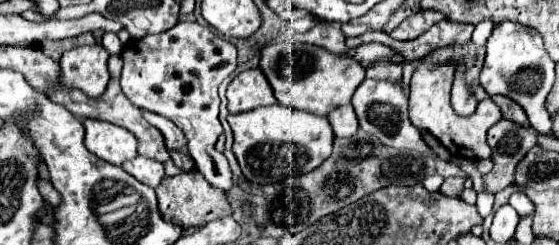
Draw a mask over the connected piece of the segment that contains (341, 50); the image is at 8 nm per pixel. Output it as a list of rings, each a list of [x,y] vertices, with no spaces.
[[[325,23],[325,47],[329,51],[333,51],[335,55],[345,55],[347,53],[345,35],[343,35],[339,23],[329,23],[329,29],[327,29],[327,23]]]

